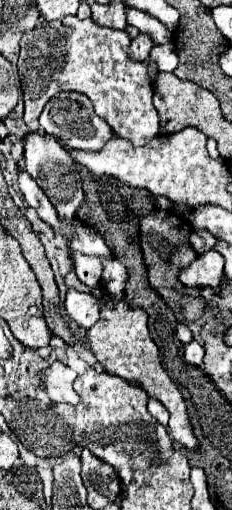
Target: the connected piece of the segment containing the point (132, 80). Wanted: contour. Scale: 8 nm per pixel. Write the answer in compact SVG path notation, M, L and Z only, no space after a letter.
M67 16L55 22L39 18L37 26L21 38L17 62L25 100L23 120L27 124L35 122L47 100L59 90L77 90L93 102L97 116L101 116L115 134L135 146L147 144L159 134L159 114L153 106L153 84L147 62L131 60L127 54L129 44L129 32L101 26L91 18L79 20L77 16Z

